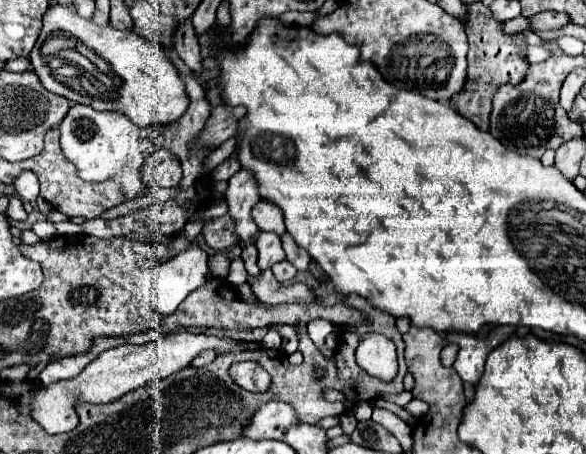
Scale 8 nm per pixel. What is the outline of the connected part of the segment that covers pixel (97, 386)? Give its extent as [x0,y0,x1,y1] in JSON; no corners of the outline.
[33,332,247,434]

